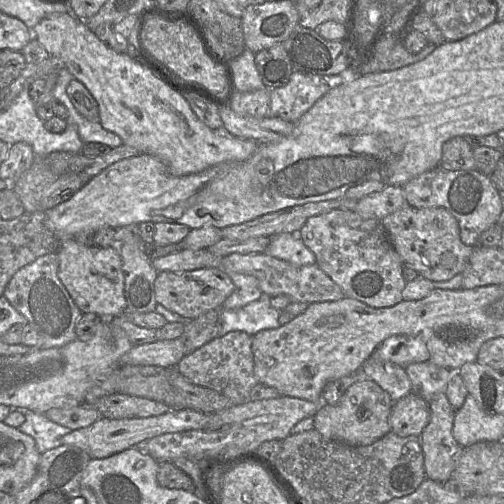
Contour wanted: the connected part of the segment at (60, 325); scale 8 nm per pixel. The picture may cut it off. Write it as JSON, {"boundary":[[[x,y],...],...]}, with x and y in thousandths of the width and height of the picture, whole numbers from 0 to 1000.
{"boundary":[[[99,502],[38,534],[20,554],[6,585],[71,655],[81,673],[79,690],[123,688],[151,673],[149,645],[161,617],[141,593],[115,550],[117,512]]]}

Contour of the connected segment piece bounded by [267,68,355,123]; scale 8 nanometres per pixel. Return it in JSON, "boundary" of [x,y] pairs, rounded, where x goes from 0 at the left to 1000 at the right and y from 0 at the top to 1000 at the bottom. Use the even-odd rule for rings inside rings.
{"boundary":[[[692,135],[671,149],[581,143],[563,171],[534,179],[530,232],[587,244],[653,179],[702,151]]]}

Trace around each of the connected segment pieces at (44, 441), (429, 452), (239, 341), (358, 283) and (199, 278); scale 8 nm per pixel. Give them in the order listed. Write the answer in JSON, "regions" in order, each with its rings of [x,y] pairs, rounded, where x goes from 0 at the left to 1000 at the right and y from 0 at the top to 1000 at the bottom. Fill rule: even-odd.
{"regions":[[[[20,808],[20,812],[36,813],[50,825],[48,839],[36,851],[67,869],[79,901],[119,885],[123,867],[143,855],[101,835],[87,819],[46,808]]],[[[885,780],[861,784],[851,796],[853,833],[833,863],[845,948],[887,958],[917,889],[899,865],[903,813]]],[[[476,657],[431,667],[385,698],[369,702],[349,730],[381,760],[442,782],[460,802],[488,800],[496,796],[498,772],[514,760],[504,740],[500,673],[502,667]]],[[[661,415],[651,423],[627,427],[615,431],[601,450],[595,454],[591,468],[601,478],[601,482],[623,502],[627,508],[627,524],[681,575],[687,589],[702,591],[714,595],[728,605],[744,611],[776,609],[798,597],[798,579],[806,565],[806,556],[798,544],[798,526],[802,522],[796,508],[784,496],[780,484],[776,482],[766,454],[762,452],[756,437],[746,435],[718,435],[716,438],[704,438],[692,433],[692,419],[685,415]]],[[[435,530],[395,532],[361,540],[323,538],[313,542],[306,562],[312,601],[373,637],[417,615],[440,611],[462,575],[460,556]]]]}

